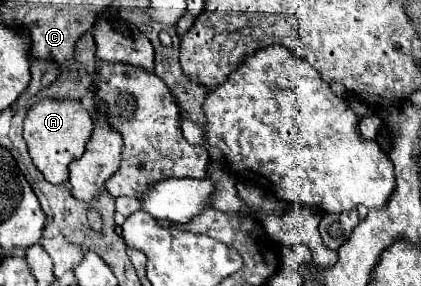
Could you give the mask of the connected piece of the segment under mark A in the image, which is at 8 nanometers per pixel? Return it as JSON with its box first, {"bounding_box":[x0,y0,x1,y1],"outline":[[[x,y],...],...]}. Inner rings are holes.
{"bounding_box":[25,98,93,184],"outline":[[[45,98],[33,104],[25,116],[25,140],[29,146],[29,154],[33,164],[43,172],[43,176],[51,184],[67,182],[69,178],[69,164],[83,156],[85,144],[91,136],[93,120],[89,110],[73,98]]]}

